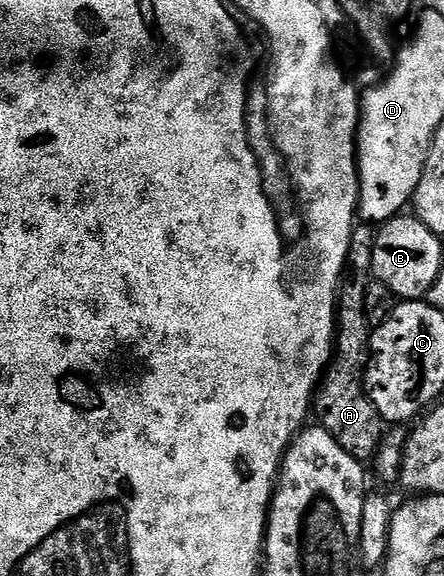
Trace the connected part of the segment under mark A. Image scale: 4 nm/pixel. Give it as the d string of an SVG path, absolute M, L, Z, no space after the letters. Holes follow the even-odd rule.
M366 234L366 242L360 244L364 250L356 250L356 235L348 244L346 269L340 283L336 307L336 345L333 359L314 391L313 413L317 425L327 430L353 458L370 460L382 447L384 420L366 393L366 367L370 364L370 336L372 327L366 315L366 289L372 281L372 256L374 236ZM318 414L318 418L317 418Z

